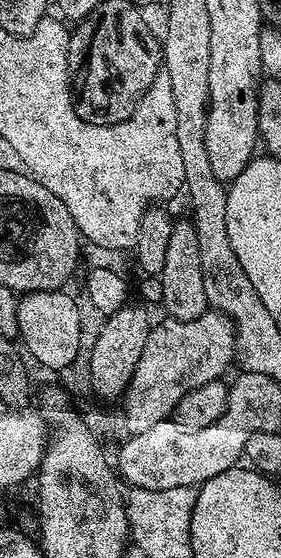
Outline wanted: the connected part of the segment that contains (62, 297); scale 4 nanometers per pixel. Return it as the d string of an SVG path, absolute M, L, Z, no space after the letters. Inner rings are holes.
M64 290L26 292L17 299L19 343L29 357L32 355L52 372L70 367L80 352L80 308L75 298L66 293Z

